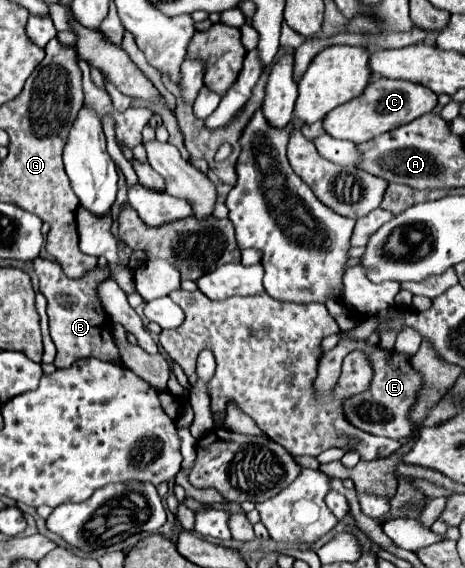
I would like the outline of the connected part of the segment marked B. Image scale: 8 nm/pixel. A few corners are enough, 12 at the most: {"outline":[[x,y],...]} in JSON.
{"outline":[[34,261],[48,301],[56,369],[118,361],[98,285],[110,263],[78,279]]}

